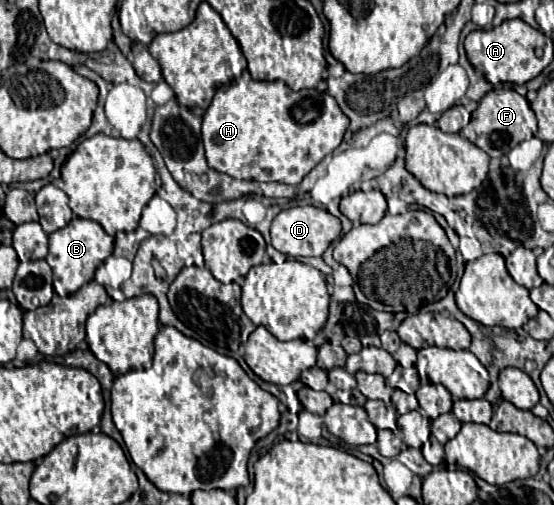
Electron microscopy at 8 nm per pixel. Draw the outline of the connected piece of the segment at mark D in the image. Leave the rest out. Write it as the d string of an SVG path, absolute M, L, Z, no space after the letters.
M291 207L281 211L271 225L271 245L289 255L289 257L321 257L323 251L339 237L341 233L341 221L337 217L333 217L327 209L319 209L319 207Z

